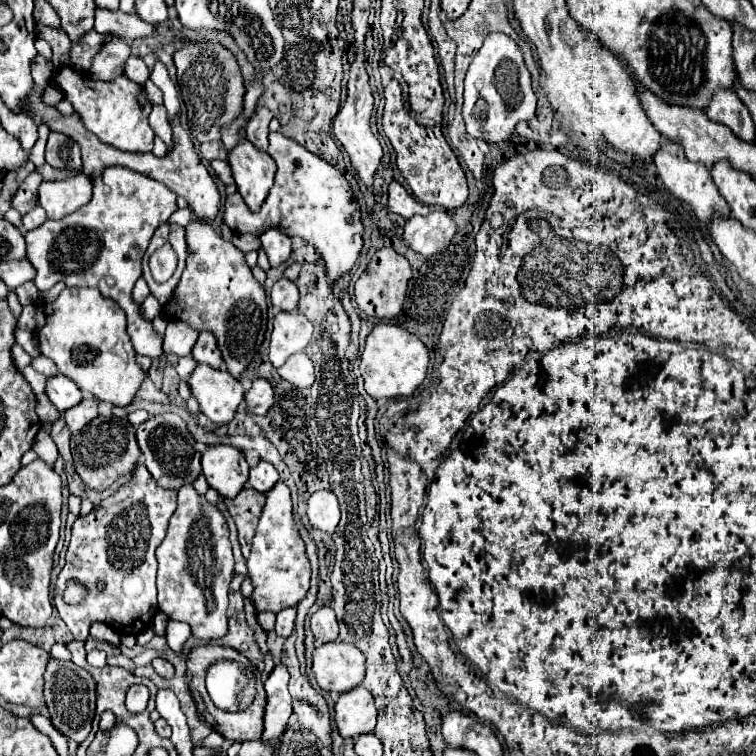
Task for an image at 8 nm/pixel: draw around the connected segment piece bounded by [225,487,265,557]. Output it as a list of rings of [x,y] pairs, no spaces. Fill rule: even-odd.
[[[245,487],[239,491],[237,497],[225,499],[225,505],[227,505],[237,529],[239,529],[239,543],[243,549],[243,557],[249,557],[251,539],[255,535],[261,509],[265,505],[265,495],[257,493],[251,487]]]

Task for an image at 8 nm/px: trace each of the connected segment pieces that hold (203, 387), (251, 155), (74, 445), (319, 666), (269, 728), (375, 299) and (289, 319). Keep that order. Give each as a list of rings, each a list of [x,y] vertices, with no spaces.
[[[201,363],[189,375],[187,385],[191,395],[199,401],[201,411],[217,425],[225,425],[233,419],[235,409],[245,395],[243,385],[239,379],[231,377],[231,373]]]
[[[241,139],[227,155],[229,167],[233,171],[237,191],[243,195],[245,203],[249,209],[257,211],[275,177],[275,161],[271,159],[269,153],[257,149],[251,141]]]
[[[103,415],[89,421],[77,435],[71,437],[71,453],[77,475],[93,491],[109,489],[121,475],[131,473],[141,457],[135,439],[135,427],[127,419],[103,417]]]
[[[331,641],[315,649],[313,675],[323,691],[345,693],[361,685],[365,677],[365,657],[349,643]]]
[[[277,663],[271,675],[265,681],[267,691],[267,717],[265,717],[265,731],[261,741],[269,739],[281,739],[285,723],[289,719],[291,711],[291,695],[289,695],[289,671],[283,667],[283,663]]]
[[[383,247],[371,257],[371,263],[367,265],[367,269],[357,279],[357,283],[355,283],[355,301],[367,317],[391,319],[391,317],[399,315],[399,311],[403,309],[409,279],[411,279],[409,261],[403,255],[399,255],[393,247]]]
[[[279,313],[273,319],[273,333],[269,343],[269,359],[273,367],[281,367],[293,353],[307,347],[313,325],[301,313]]]

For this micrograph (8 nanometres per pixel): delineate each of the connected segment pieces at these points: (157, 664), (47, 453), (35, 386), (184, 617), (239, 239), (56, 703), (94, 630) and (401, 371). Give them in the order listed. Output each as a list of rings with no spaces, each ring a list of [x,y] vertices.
[[[155,657],[155,659],[153,659],[153,667],[155,667],[155,671],[157,671],[161,677],[165,677],[165,679],[171,679],[171,677],[175,675],[175,667],[173,667],[167,659],[163,659],[163,657]]]
[[[41,429],[35,437],[35,443],[33,443],[33,451],[43,459],[47,461],[47,465],[53,465],[55,459],[57,459],[57,445],[51,437],[51,433],[47,429]]]
[[[29,365],[29,367],[25,367],[25,369],[21,371],[21,375],[27,379],[27,383],[31,385],[31,389],[33,389],[35,395],[41,395],[41,393],[45,391],[45,381],[47,381],[47,377],[45,377],[43,373],[37,373],[37,371]]]
[[[183,485],[183,489],[179,489],[177,509],[169,519],[167,537],[157,549],[157,563],[159,609],[167,613],[169,619],[189,623],[193,637],[223,637],[223,633],[227,633],[229,583],[235,567],[229,529],[221,511],[201,497],[193,485]]]
[[[235,234],[231,241],[238,249],[244,253],[252,250],[258,250],[261,247],[261,242],[257,235]]]
[[[49,659],[47,671],[45,671],[45,701],[49,709],[49,717],[53,725],[67,735],[69,739],[83,743],[91,731],[93,715],[95,715],[95,679],[91,673],[83,667],[77,667],[73,661],[63,659]]]
[[[95,622],[90,628],[90,635],[98,640],[106,641],[119,647],[121,644],[120,635],[116,630],[111,628],[113,627],[107,624]]]
[[[379,323],[365,339],[361,351],[361,375],[365,379],[365,391],[373,399],[391,399],[391,397],[409,397],[425,379],[429,363],[427,347],[419,337],[407,329],[391,323]]]

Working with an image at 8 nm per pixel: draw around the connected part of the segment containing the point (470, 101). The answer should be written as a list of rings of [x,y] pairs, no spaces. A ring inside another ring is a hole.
[[[489,33],[465,77],[463,117],[469,135],[489,143],[509,141],[515,125],[531,119],[535,115],[535,107],[537,97],[531,89],[531,75],[525,67],[521,47],[505,33]]]

